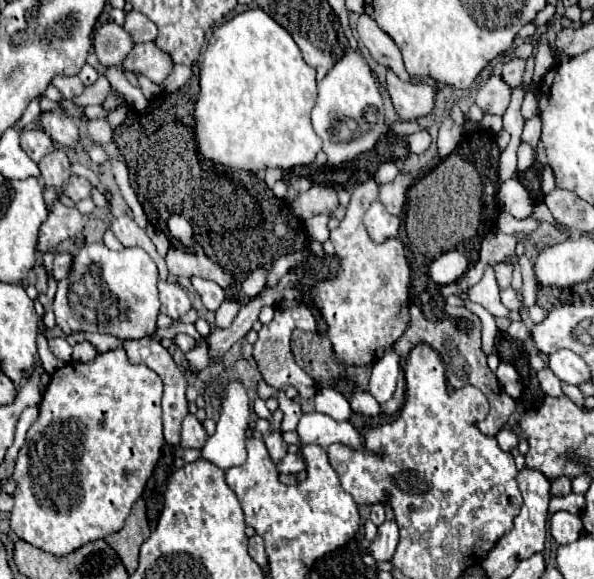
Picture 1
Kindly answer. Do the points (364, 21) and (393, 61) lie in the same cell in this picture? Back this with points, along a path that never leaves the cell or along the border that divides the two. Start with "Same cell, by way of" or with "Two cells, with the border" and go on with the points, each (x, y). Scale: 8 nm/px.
Same cell, by way of (394, 60)

